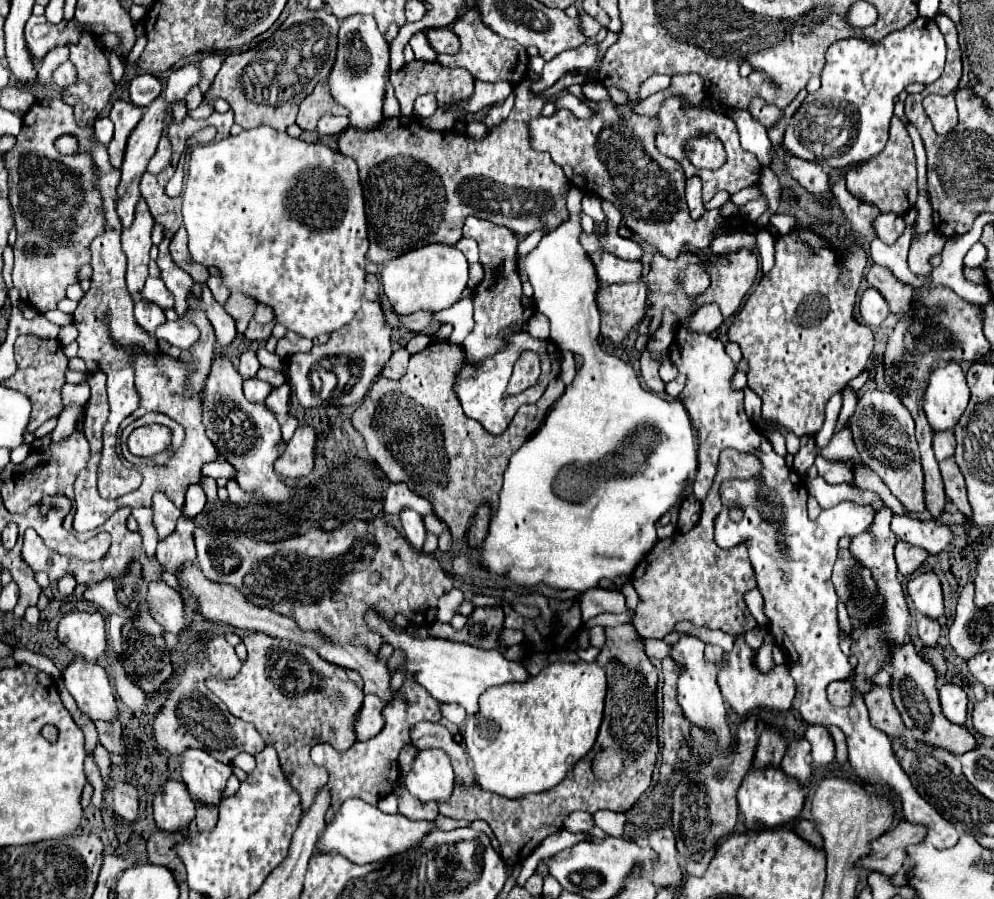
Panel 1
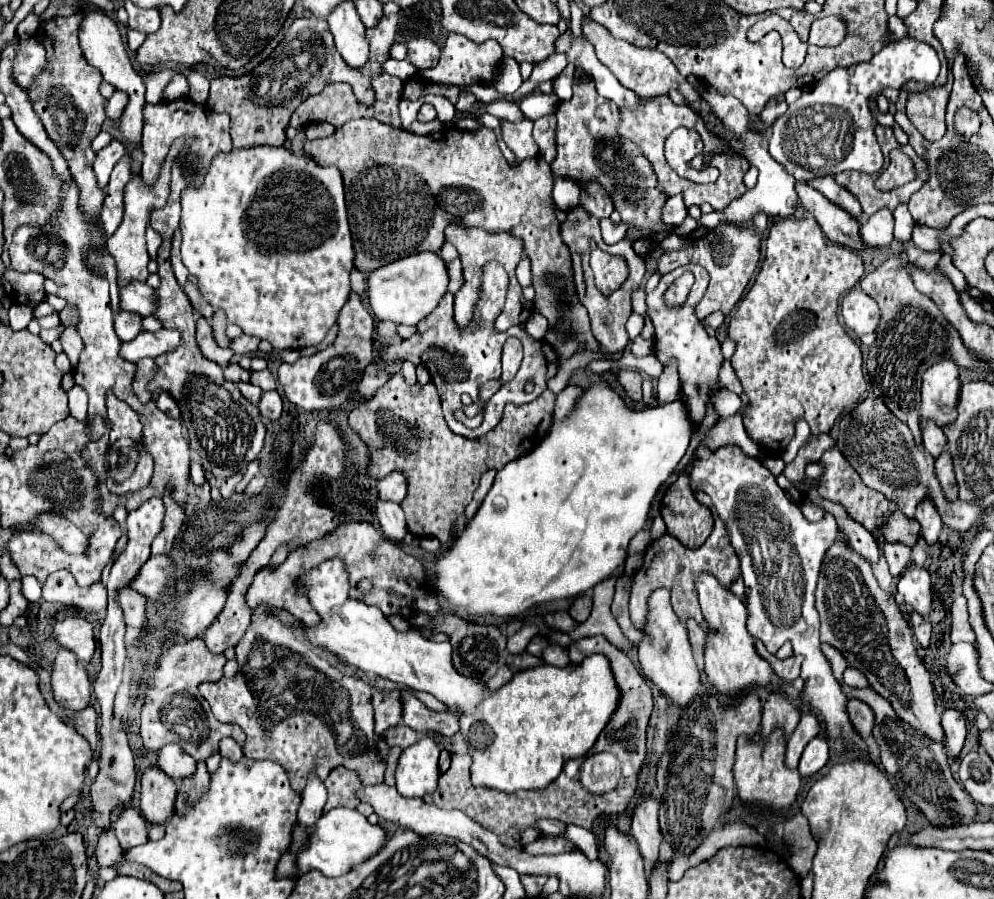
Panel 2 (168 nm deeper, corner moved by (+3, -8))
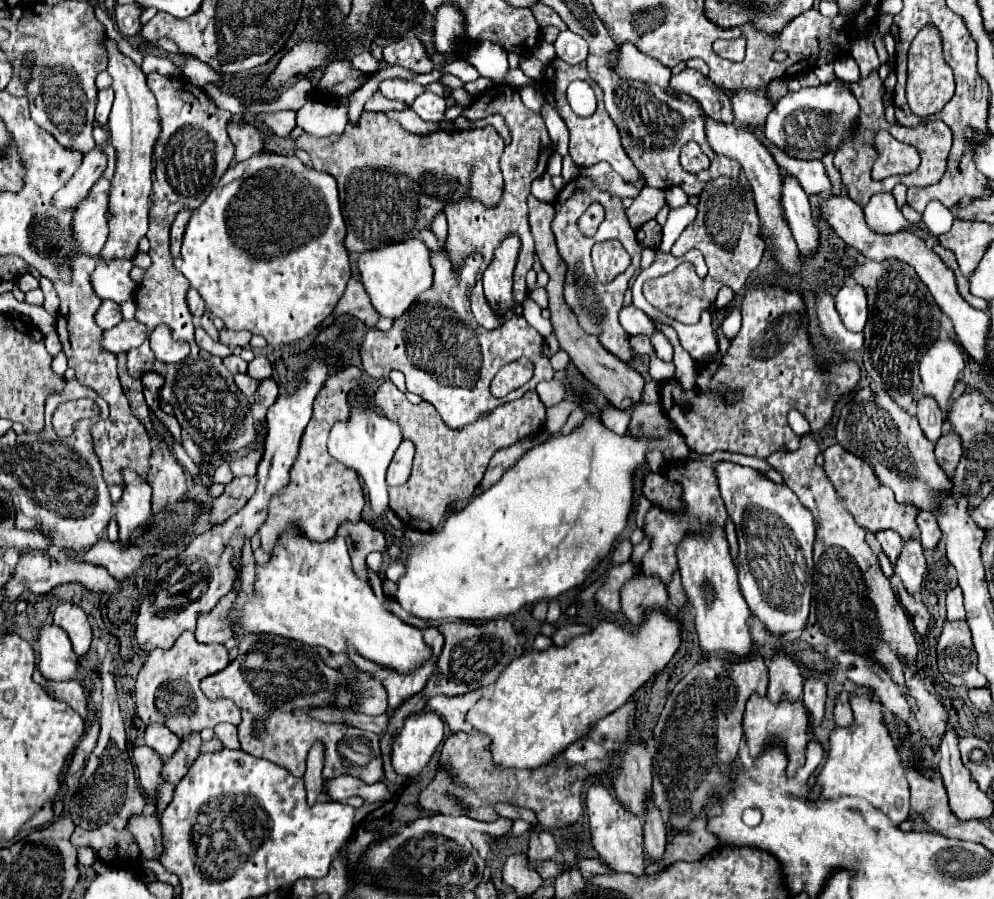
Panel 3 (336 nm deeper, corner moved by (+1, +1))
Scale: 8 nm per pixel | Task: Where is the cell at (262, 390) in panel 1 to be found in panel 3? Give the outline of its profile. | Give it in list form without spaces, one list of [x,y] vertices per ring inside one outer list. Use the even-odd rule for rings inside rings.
[[[234,375],[234,381],[236,381],[236,385],[240,387],[240,391],[246,395],[246,397],[252,397],[254,393],[256,393],[256,389],[258,389],[258,381],[256,379],[252,379],[252,377],[248,377],[248,375]]]

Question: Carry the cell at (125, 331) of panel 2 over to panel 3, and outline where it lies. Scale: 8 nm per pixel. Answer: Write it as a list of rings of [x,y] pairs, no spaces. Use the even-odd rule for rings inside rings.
[[[102,301],[98,313],[96,313],[96,323],[98,327],[102,329],[112,329],[112,325],[120,323],[122,317],[120,317],[120,305],[114,303],[114,301]]]

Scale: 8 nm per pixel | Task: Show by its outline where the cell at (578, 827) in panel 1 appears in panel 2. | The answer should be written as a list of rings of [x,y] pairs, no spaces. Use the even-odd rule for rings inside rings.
[[[546,818],[546,820],[538,820],[538,822],[534,824],[534,828],[540,830],[542,834],[546,834],[546,836],[550,836],[550,834],[552,834],[552,836],[558,836],[558,834],[564,832],[566,826],[564,826],[562,822],[558,822],[558,820],[548,820],[548,818]]]

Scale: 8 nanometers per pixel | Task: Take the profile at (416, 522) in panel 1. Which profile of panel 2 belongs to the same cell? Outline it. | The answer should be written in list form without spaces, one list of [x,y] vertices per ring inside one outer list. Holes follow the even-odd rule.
[[[378,498],[374,504],[374,510],[376,510],[384,536],[392,542],[402,542],[404,536],[408,534],[408,530],[406,530],[406,520],[404,520],[400,504]]]

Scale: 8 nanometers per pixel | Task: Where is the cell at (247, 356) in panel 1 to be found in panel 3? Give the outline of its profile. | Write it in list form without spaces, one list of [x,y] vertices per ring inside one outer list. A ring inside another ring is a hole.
[[[230,355],[230,357],[226,357],[224,359],[224,365],[226,365],[226,369],[232,373],[232,375],[236,375],[236,373],[246,373],[246,361],[242,361],[238,355]]]

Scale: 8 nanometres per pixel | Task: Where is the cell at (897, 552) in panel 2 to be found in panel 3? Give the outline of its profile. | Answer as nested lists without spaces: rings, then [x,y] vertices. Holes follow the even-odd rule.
[[[880,531],[880,533],[876,533],[876,539],[882,545],[882,551],[888,555],[888,559],[894,563],[896,557],[900,557],[900,549],[904,545],[902,537],[892,531]]]

